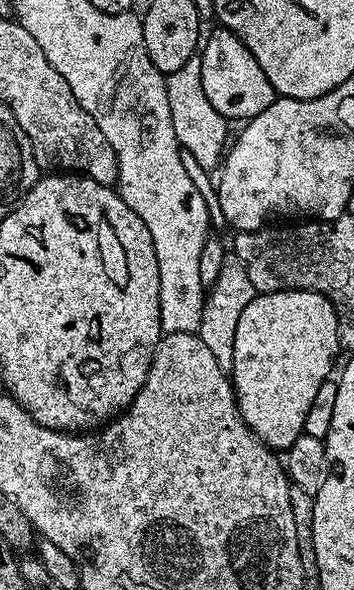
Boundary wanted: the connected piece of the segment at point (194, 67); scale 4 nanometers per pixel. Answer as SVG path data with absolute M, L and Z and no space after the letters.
M199 55L192 56L182 70L174 70L167 73L166 83L168 86L168 101L170 102L170 118L174 122L174 134L181 149L190 157L191 163L197 164L206 171L215 173L221 167L226 155L226 149L230 144L228 136L229 121L225 120L202 90L202 62Z

